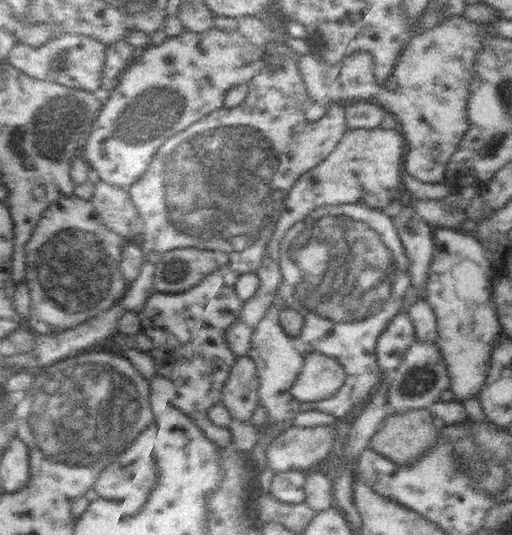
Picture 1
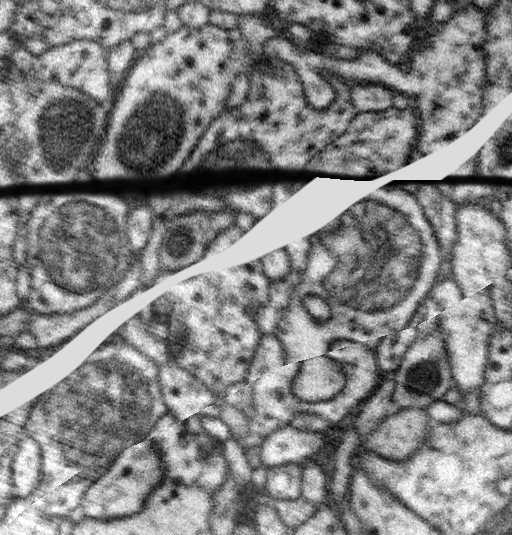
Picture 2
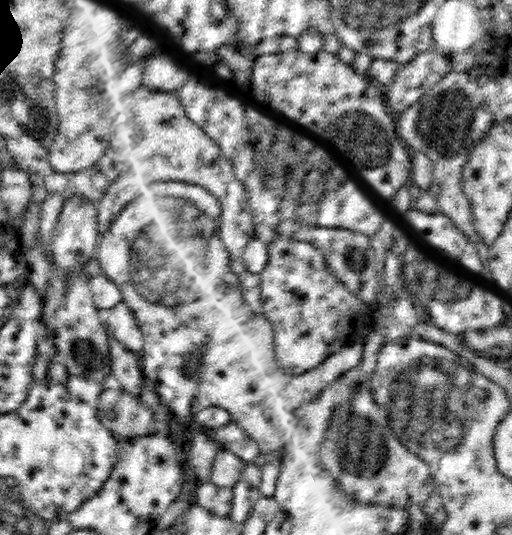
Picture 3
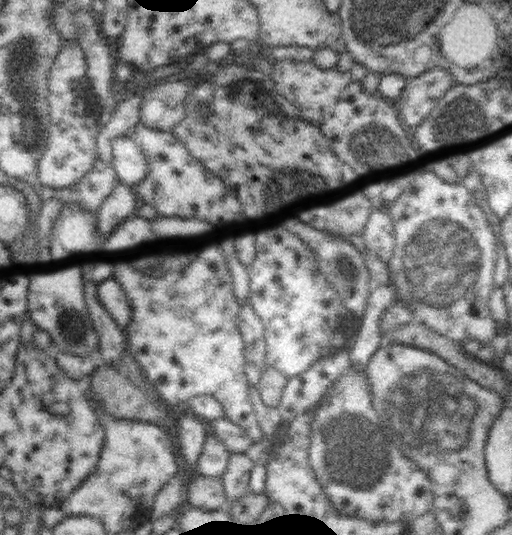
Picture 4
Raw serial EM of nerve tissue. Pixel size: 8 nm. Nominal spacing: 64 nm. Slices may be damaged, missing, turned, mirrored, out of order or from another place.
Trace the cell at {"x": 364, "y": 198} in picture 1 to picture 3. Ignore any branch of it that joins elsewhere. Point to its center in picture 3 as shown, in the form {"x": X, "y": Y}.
{"x": 168, "y": 148}

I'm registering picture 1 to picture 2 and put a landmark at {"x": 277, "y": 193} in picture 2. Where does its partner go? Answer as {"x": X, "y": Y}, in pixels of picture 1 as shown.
{"x": 267, "y": 245}

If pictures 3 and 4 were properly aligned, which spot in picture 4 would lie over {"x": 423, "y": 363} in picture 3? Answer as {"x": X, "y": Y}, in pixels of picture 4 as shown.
{"x": 416, "y": 370}

